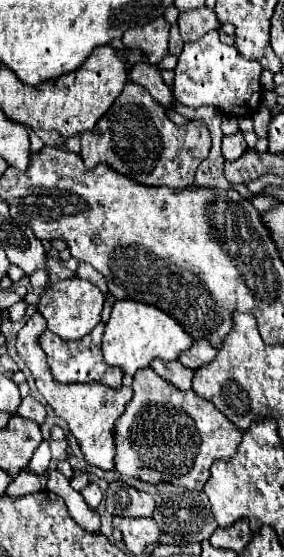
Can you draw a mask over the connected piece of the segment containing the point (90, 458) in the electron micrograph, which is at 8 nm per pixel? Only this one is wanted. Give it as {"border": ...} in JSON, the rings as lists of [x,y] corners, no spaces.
{"border":[[[34,312],[26,320],[24,328],[18,332],[18,342],[16,342],[18,354],[28,364],[32,376],[36,378],[36,386],[38,386],[40,394],[44,396],[44,400],[54,408],[56,416],[60,416],[68,422],[72,436],[80,444],[84,460],[90,466],[96,466],[102,470],[114,470],[114,456],[116,456],[114,422],[120,418],[120,414],[124,414],[126,404],[132,398],[132,390],[126,386],[120,390],[114,390],[114,388],[108,388],[104,384],[60,384],[60,382],[54,382],[50,368],[46,364],[46,354],[42,352],[42,348],[38,344],[38,336],[42,330],[46,330],[44,316]]]}

